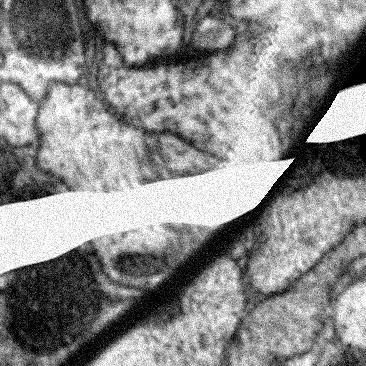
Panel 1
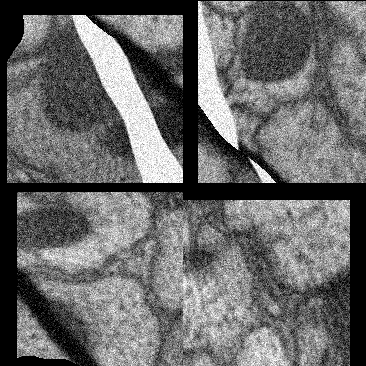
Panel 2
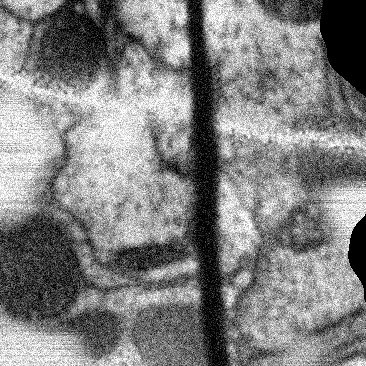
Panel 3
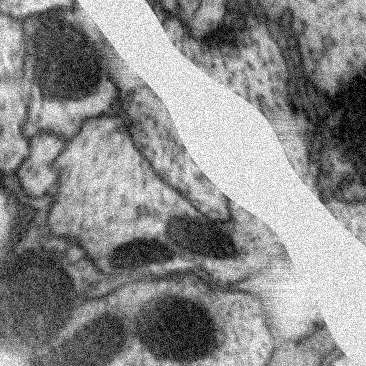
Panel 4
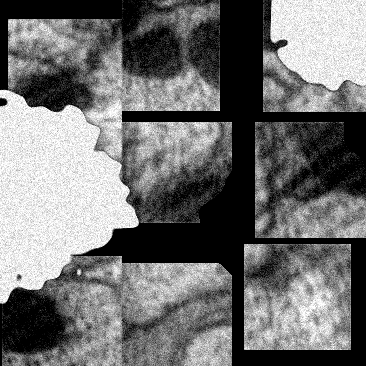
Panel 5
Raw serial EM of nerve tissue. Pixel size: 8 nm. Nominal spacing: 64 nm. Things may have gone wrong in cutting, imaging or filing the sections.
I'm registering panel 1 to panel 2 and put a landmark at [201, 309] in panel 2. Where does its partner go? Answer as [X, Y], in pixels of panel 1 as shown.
[177, 99]

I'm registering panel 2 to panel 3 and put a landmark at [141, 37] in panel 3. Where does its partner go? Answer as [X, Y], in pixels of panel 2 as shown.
[353, 21]

